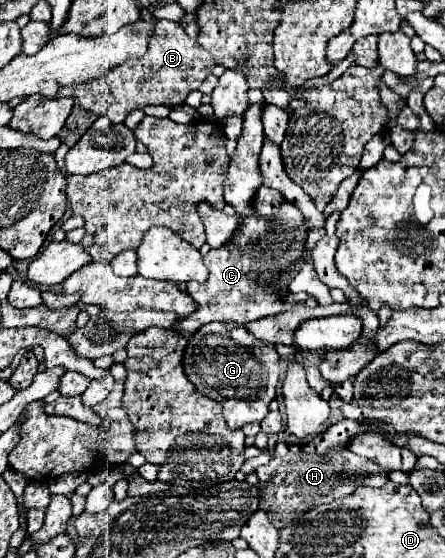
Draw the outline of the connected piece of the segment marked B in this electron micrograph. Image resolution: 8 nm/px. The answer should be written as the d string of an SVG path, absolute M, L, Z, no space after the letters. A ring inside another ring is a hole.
M157 20L153 38L149 42L149 52L141 60L127 60L121 66L109 70L109 74L95 78L93 82L83 82L77 86L65 86L57 92L57 98L71 96L81 102L85 110L93 114L107 116L113 124L123 124L125 116L133 110L163 104L163 106L177 106L183 104L191 90L197 90L201 82L211 74L215 62L207 50L203 50L193 38L189 38L179 22L171 20ZM149 62L149 68L145 68Z

